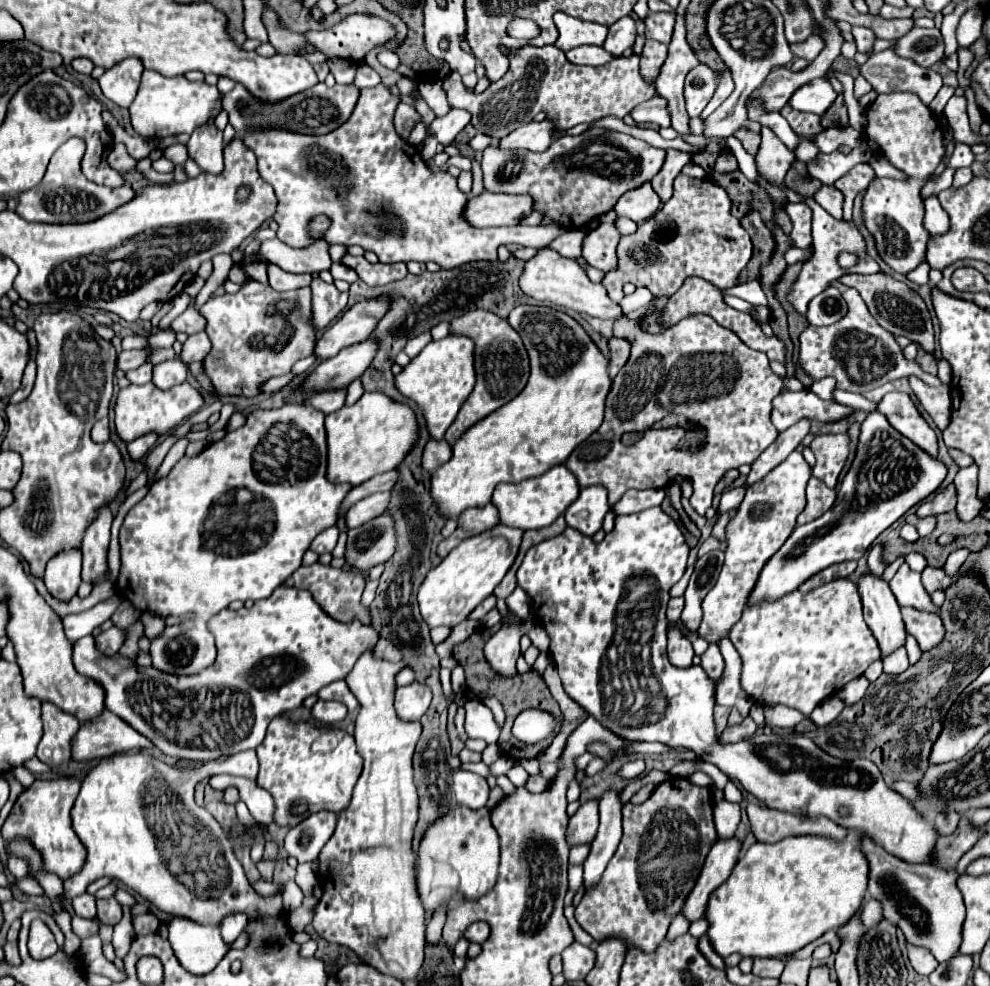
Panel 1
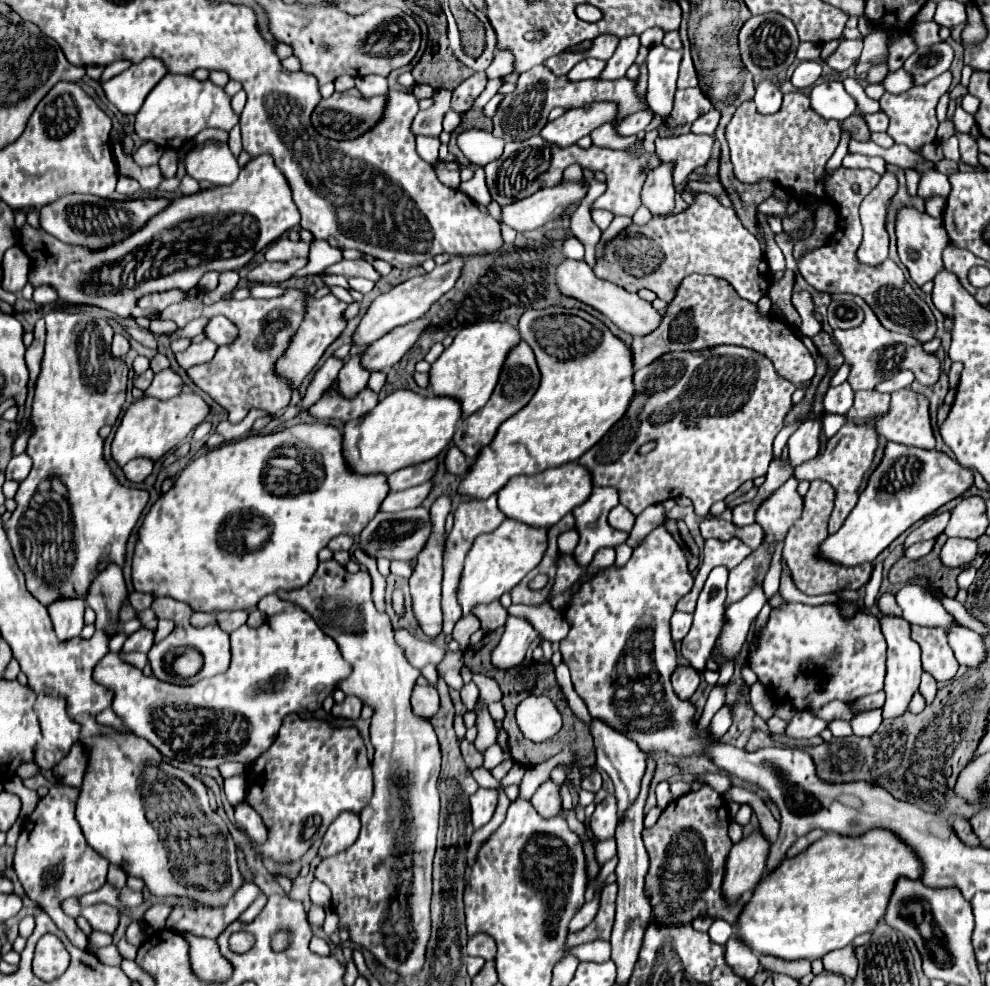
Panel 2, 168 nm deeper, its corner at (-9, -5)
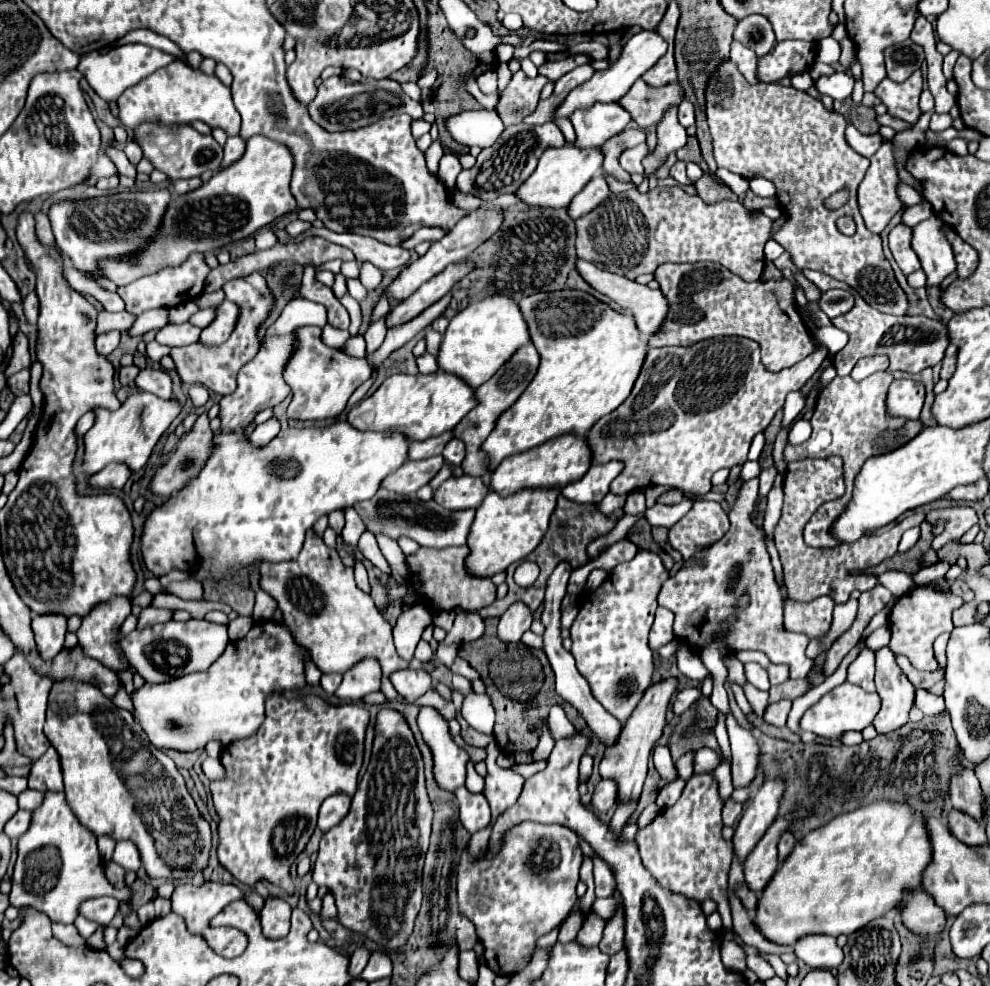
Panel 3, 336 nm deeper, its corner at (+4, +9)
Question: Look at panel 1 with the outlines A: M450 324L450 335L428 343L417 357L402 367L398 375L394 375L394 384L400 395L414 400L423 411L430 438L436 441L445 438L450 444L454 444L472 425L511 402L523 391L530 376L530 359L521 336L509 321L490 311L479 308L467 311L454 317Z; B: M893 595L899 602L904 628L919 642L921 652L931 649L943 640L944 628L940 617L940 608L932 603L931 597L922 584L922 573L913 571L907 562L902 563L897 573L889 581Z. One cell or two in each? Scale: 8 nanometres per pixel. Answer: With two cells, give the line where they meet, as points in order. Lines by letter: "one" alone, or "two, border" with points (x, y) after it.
A: two, border (450, 335), (464, 335), (473, 344), (475, 381), (454, 419), (446, 428), (444, 437)
B: two, border (900, 606), (912, 606), (938, 613)

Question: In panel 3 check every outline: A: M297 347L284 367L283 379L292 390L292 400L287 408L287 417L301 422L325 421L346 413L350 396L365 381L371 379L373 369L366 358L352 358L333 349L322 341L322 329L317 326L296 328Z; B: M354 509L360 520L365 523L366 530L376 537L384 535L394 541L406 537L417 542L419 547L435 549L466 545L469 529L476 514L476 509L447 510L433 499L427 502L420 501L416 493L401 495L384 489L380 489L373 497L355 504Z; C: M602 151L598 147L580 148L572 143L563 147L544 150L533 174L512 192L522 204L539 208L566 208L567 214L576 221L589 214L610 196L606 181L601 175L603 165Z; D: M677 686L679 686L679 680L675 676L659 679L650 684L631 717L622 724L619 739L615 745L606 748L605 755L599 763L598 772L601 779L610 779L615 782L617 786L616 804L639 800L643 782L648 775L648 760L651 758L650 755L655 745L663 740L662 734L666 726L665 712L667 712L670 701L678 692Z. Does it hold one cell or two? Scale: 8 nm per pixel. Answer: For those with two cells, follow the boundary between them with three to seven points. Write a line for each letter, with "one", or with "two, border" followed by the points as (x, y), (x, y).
A: one
B: one
C: two, border (600, 173), (598, 172), (566, 207)
D: one

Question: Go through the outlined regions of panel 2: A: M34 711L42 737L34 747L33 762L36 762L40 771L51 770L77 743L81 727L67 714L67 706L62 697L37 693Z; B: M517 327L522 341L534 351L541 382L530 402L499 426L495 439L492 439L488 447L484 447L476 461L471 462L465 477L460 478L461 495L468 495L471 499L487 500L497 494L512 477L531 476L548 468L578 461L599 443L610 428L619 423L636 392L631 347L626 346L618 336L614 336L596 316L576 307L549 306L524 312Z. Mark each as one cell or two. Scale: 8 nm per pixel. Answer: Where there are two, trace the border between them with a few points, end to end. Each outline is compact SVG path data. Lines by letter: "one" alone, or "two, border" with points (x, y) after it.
A: one
B: one

